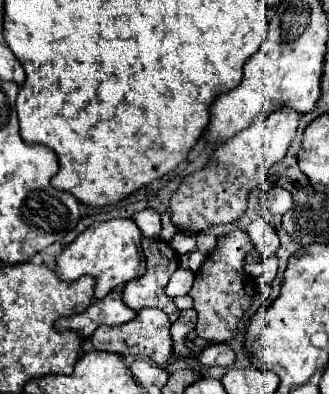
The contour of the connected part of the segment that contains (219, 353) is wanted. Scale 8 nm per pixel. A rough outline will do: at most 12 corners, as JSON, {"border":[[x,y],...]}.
{"border":[[225,344],[207,346],[199,358],[203,366],[231,366],[235,354]]}

